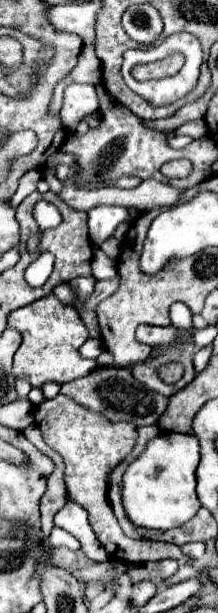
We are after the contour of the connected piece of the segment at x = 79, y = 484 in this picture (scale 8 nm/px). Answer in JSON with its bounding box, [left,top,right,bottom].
[37,395,195,565]

